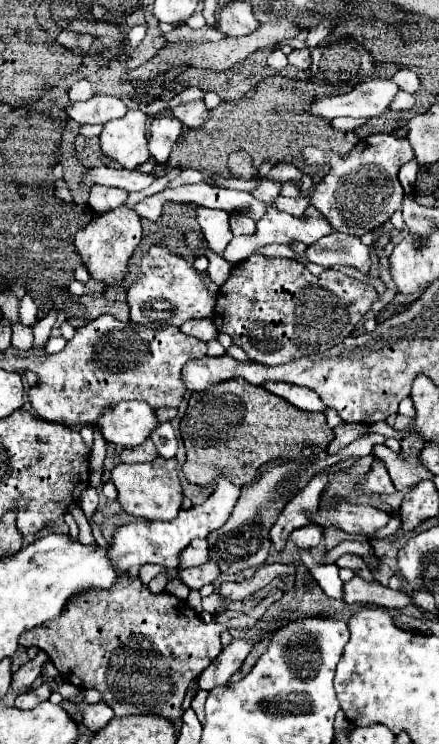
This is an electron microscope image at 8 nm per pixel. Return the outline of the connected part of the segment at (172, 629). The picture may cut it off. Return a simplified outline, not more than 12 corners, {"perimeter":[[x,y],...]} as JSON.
{"perimeter":[[117,567],[21,635],[117,717],[177,723],[221,653],[171,593]]}

